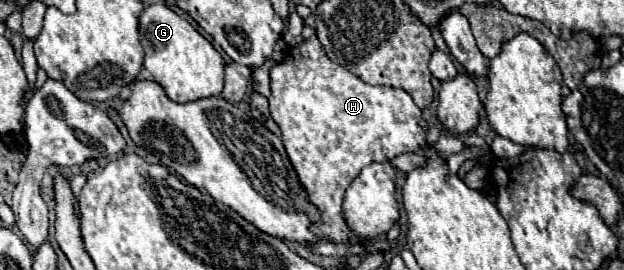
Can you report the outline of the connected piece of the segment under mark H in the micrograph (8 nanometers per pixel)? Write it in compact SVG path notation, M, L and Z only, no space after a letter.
M304 25L302 43L298 49L300 53L292 49L292 53L288 53L282 63L270 69L270 115L282 131L282 143L298 175L298 181L306 191L306 199L318 209L320 217L310 225L310 231L322 241L350 245L350 229L342 217L346 189L356 179L356 175L374 161L390 161L400 153L420 153L420 149L426 145L426 131L418 125L422 113L404 89L368 85L350 69L330 61L318 41L316 31L310 25Z

